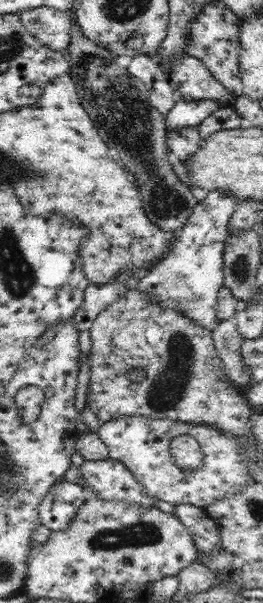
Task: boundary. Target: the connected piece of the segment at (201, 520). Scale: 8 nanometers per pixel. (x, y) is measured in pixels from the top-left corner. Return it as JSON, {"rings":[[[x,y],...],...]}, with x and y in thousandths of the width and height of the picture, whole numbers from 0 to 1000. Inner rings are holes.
{"rings":[[[677,834],[662,841],[662,854],[730,882],[730,892],[757,915],[798,920],[821,905],[840,907],[837,881],[772,842],[722,834]]]}

